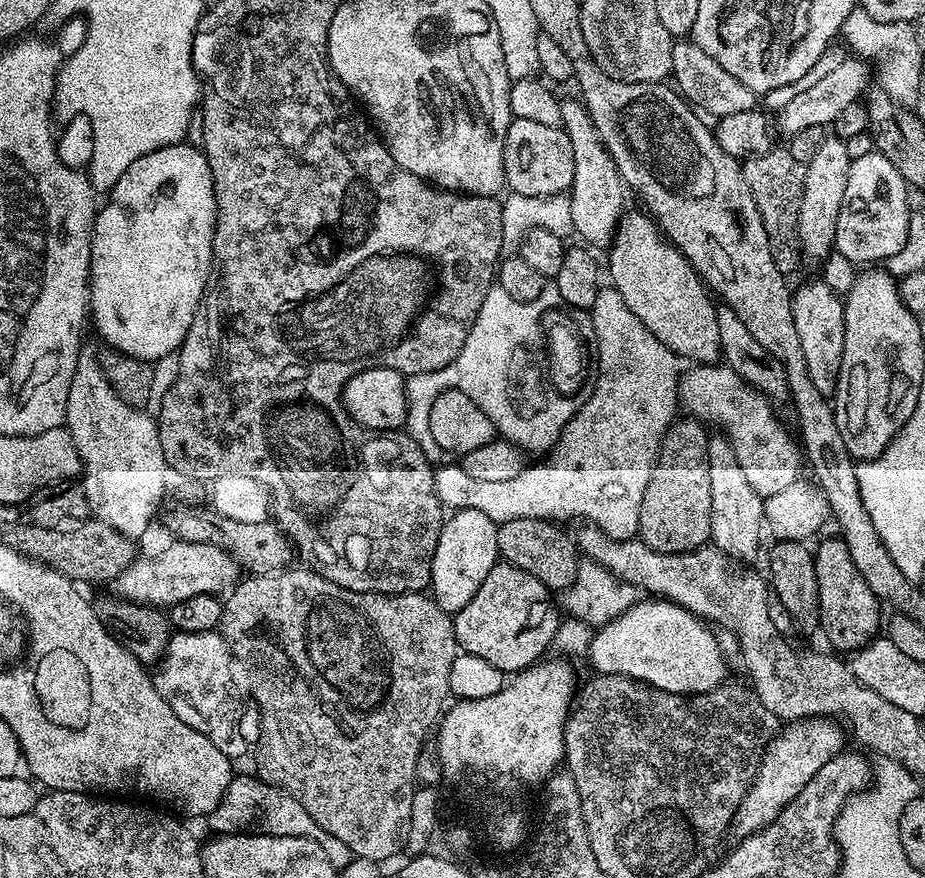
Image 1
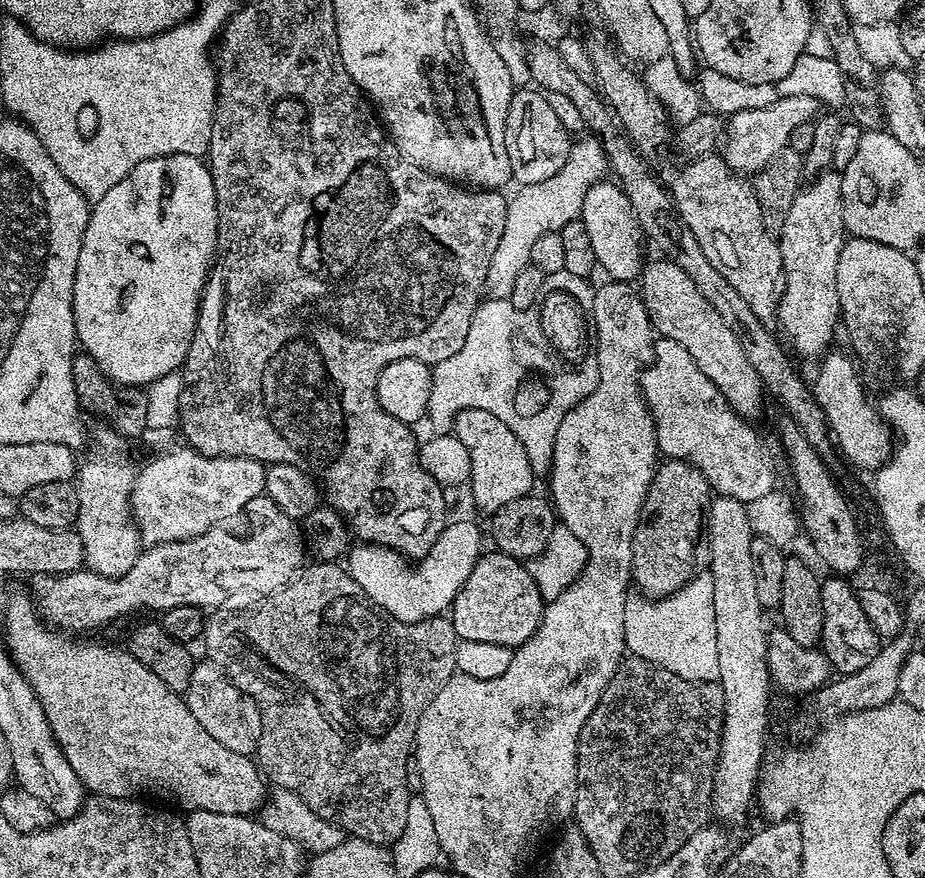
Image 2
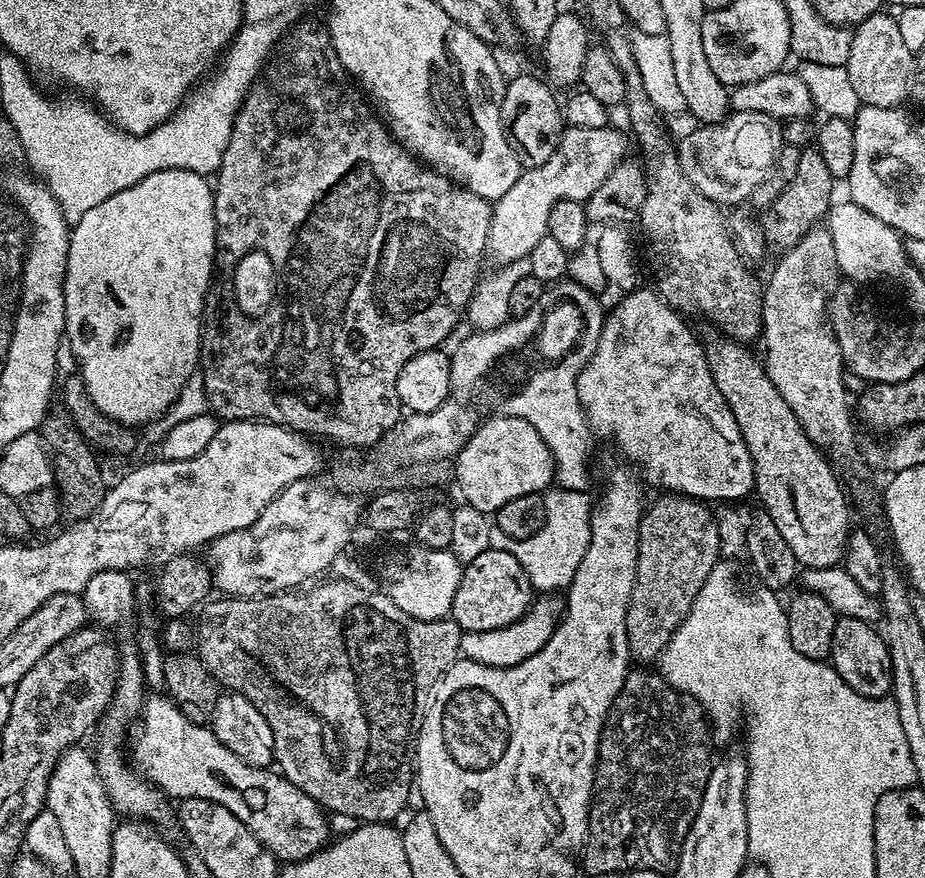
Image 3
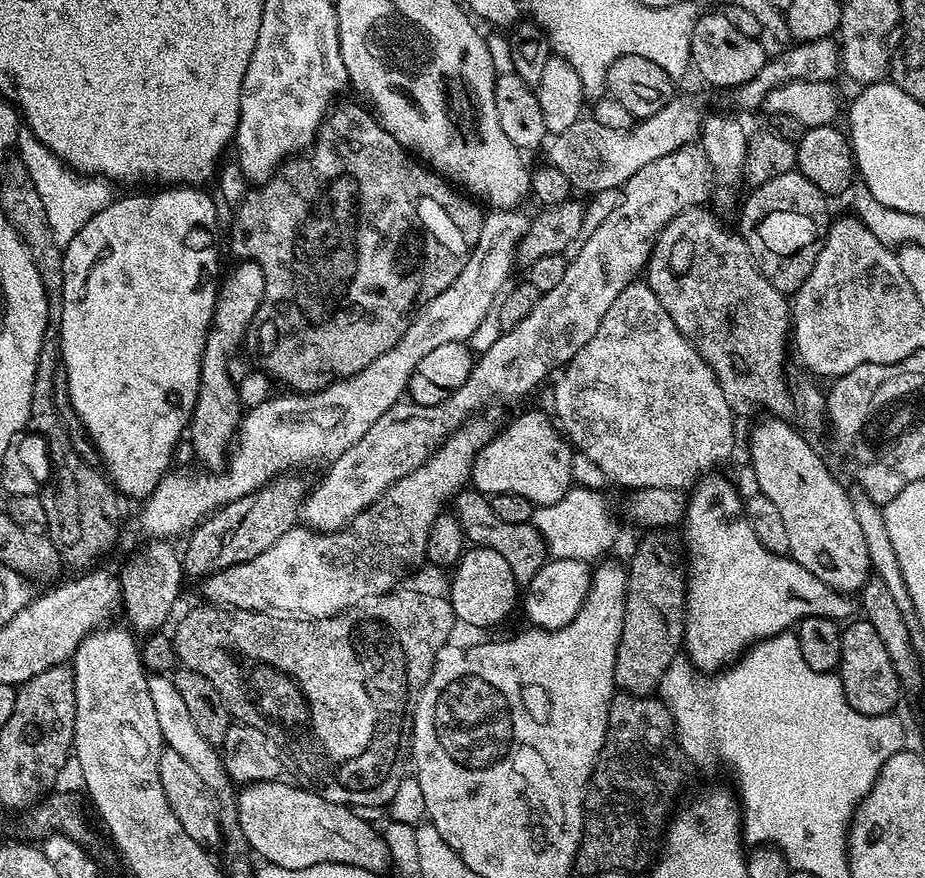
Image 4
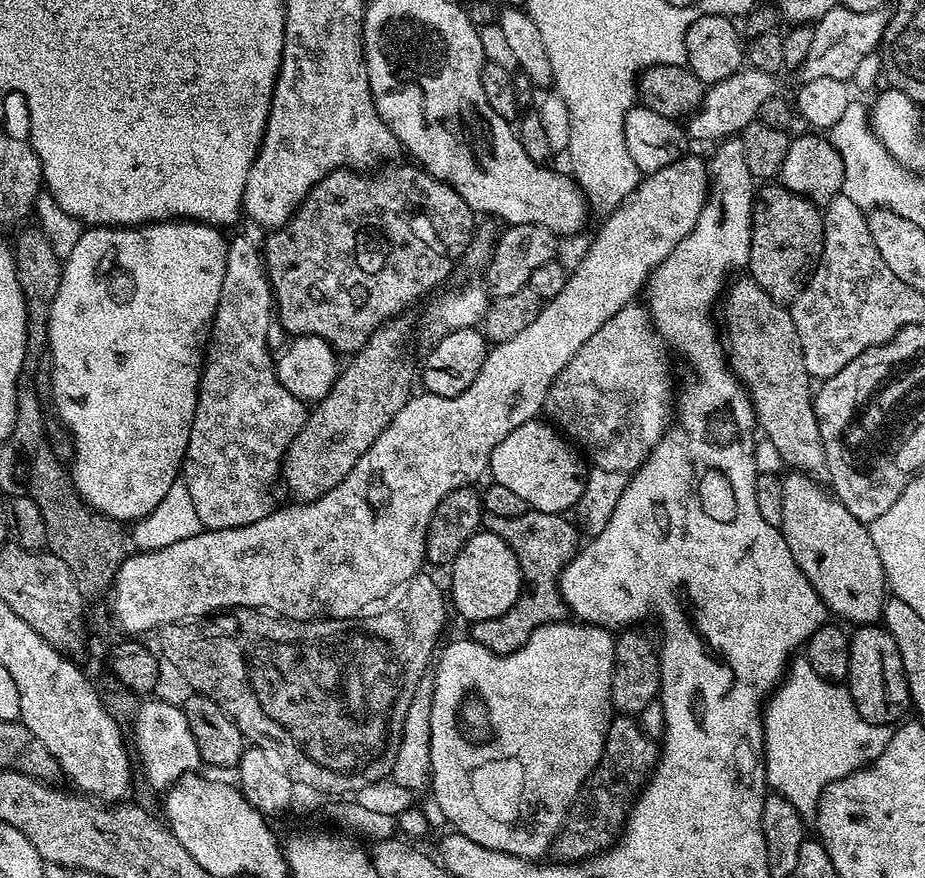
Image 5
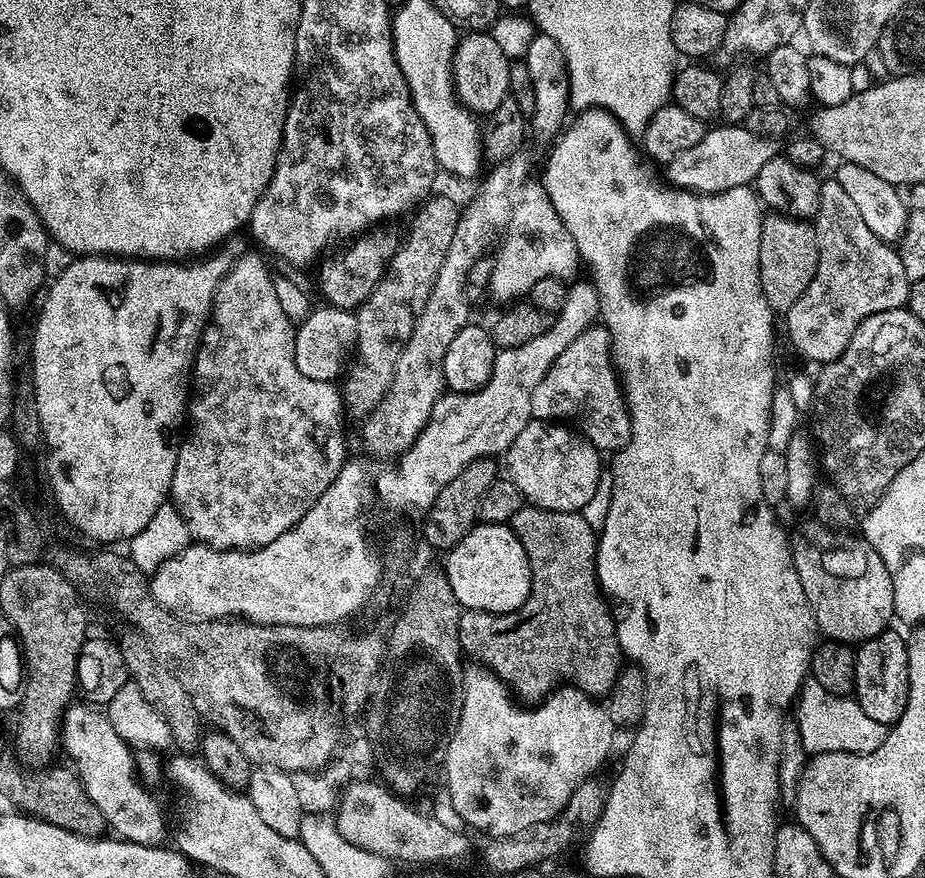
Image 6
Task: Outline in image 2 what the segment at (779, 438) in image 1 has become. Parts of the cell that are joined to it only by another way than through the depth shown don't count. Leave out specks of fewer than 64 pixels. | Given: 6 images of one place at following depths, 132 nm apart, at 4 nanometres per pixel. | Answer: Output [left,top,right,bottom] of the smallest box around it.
[640,338,777,506]

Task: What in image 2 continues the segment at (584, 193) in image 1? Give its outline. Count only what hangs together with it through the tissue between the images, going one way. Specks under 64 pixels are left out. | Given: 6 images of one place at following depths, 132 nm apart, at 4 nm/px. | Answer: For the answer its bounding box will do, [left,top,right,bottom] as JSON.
[579,178,646,281]

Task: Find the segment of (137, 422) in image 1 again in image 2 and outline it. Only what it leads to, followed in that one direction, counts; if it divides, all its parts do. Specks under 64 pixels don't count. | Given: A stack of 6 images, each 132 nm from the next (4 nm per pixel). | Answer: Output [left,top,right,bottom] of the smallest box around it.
[74,426,142,578]

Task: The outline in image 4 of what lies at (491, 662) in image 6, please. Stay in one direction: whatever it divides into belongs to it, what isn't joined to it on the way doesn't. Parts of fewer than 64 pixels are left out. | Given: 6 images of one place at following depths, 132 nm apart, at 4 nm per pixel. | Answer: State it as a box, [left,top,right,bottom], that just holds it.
[450,486,549,585]

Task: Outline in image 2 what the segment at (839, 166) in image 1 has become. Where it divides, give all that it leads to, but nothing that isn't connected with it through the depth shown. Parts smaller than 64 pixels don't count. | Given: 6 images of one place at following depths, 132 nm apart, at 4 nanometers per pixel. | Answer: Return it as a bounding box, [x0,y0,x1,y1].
[775,170,846,358]

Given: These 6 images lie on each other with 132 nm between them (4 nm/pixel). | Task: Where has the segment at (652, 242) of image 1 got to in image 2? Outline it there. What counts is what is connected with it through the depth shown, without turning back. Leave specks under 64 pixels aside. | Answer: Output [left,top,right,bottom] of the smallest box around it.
[638,258,766,421]

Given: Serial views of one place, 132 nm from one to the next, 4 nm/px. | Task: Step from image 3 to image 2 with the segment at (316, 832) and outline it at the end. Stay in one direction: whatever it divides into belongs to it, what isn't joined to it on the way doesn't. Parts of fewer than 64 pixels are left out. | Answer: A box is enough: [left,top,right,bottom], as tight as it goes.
[4,596,266,816]

